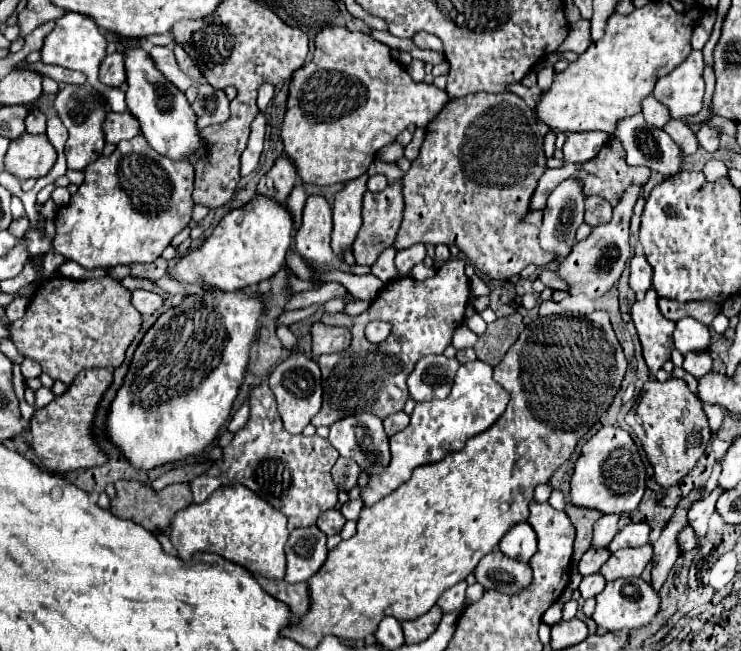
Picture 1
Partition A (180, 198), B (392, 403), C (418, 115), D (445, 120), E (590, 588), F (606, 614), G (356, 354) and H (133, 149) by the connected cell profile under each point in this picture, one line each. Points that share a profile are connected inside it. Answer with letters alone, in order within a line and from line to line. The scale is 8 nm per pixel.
A H
B G
C
D
E
F

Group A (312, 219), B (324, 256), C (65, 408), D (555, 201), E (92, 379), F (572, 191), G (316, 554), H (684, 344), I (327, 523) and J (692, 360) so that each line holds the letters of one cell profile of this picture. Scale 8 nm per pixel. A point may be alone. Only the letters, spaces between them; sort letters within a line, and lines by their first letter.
A B
C E
D F
G
H
I
J

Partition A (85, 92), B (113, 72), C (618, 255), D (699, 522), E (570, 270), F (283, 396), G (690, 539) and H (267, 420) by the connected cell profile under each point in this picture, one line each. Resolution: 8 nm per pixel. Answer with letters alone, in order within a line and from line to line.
A
B
C E
D
F
G
H

